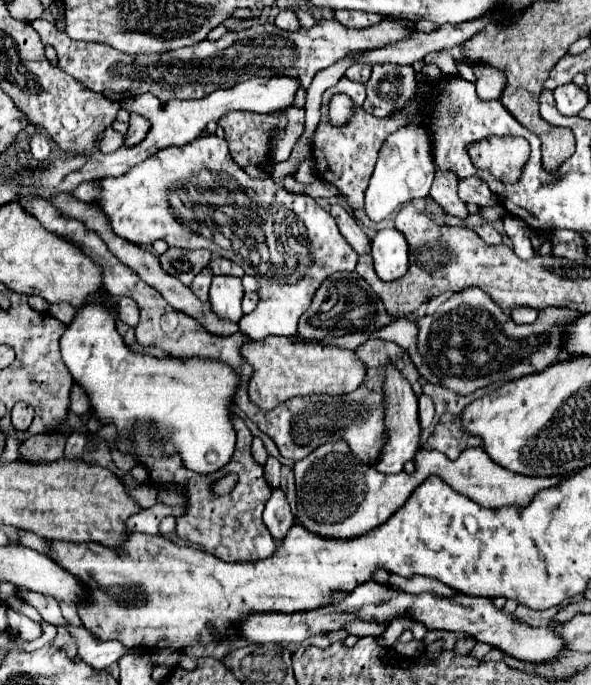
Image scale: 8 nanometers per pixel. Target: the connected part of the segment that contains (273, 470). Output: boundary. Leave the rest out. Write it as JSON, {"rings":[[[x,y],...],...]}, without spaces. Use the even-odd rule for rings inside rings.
{"rings":[[[268,455],[266,463],[264,463],[264,473],[266,473],[266,481],[268,481],[272,487],[280,485],[280,461],[278,461],[276,457]]]}

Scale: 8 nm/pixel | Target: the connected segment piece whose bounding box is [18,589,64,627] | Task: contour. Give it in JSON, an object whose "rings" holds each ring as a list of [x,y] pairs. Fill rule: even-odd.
{"rings":[[[18,589],[18,597],[24,599],[26,603],[30,603],[32,607],[36,607],[44,621],[54,623],[54,625],[58,625],[58,627],[64,625],[64,617],[62,617],[62,613],[60,613],[60,605],[58,605],[52,597],[42,595],[42,593],[24,591],[24,589]]]}

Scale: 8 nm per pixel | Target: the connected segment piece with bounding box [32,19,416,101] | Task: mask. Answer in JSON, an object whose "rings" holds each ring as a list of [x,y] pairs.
{"rings":[[[34,19],[32,27],[40,33],[44,45],[52,45],[56,49],[62,71],[112,101],[124,101],[148,91],[162,101],[202,99],[216,89],[230,89],[232,85],[252,77],[296,77],[300,85],[308,89],[320,69],[334,65],[346,53],[378,49],[408,39],[410,33],[416,33],[414,21],[396,19],[384,19],[380,25],[372,25],[368,29],[348,29],[338,21],[322,19],[316,27],[300,29],[296,33],[284,31],[274,23],[258,23],[242,31],[228,31],[218,41],[204,39],[192,47],[182,47],[176,51],[130,57],[112,49],[110,45],[72,41],[64,31],[58,31],[46,19]]]}

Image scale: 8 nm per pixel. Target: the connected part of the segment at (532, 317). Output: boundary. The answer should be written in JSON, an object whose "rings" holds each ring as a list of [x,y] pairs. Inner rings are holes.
{"rings":[[[516,307],[516,309],[512,309],[512,315],[510,315],[510,317],[512,317],[516,323],[534,323],[538,317],[538,310]]]}

